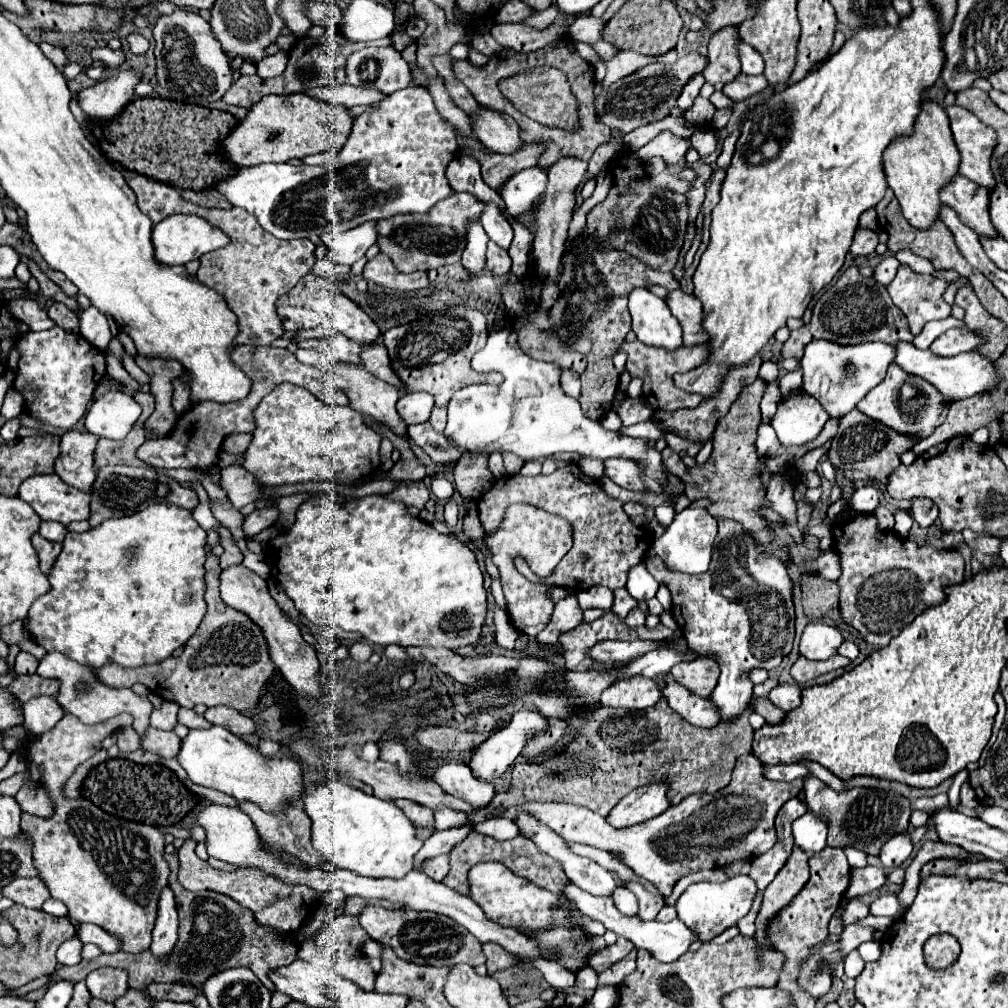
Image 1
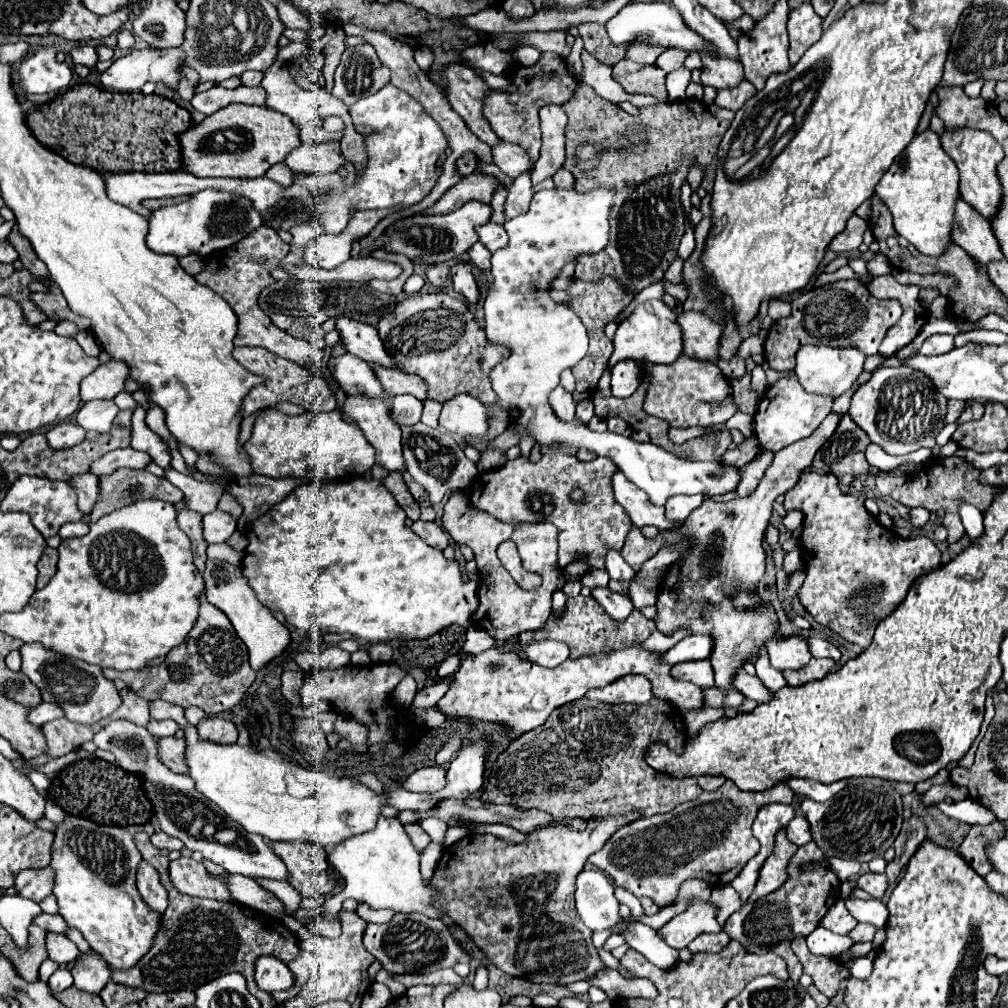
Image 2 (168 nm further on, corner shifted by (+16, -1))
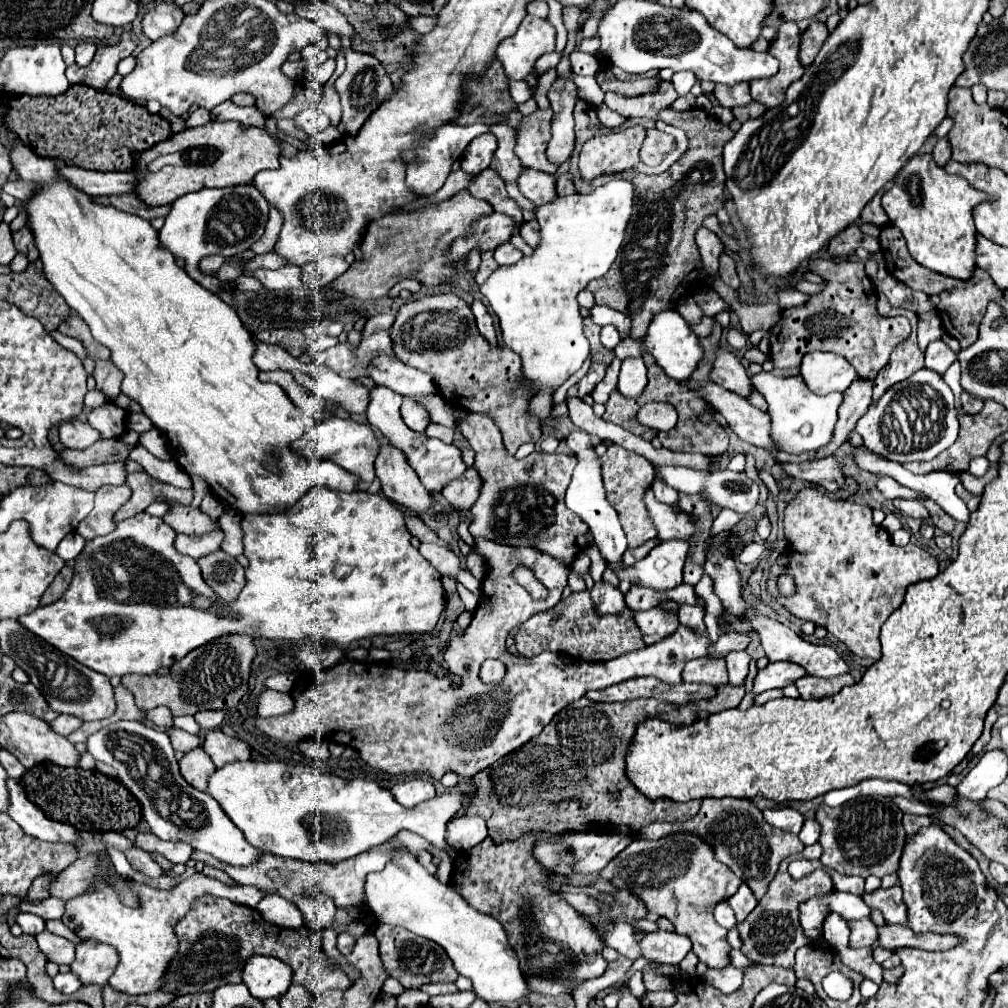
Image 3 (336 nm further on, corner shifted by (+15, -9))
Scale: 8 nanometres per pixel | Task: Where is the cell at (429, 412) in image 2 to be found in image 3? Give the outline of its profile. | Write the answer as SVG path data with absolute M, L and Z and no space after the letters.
M431 423L429 429L425 429L425 435L427 437L435 437L435 439L441 439L443 443L451 445L453 443L453 429L449 427L443 427L443 425L437 425L437 423Z

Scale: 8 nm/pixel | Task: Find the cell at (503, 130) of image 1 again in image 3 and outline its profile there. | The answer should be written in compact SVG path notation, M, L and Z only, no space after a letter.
M523 169L517 185L519 185L519 191L529 201L533 201L535 207L547 205L547 203L555 201L555 197L557 197L557 191L555 191L557 179L555 179L555 175L547 175L547 173L535 171L535 169Z

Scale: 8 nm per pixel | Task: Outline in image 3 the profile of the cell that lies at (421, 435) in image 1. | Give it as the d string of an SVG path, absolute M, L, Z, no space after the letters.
M377 385L375 389L371 389L371 403L369 403L369 409L367 409L367 419L369 423L379 429L385 439L397 447L399 451L403 451L403 455L407 457L409 465L415 469L415 473L419 475L421 483L429 489L429 493L441 493L441 489L445 487L445 483L461 477L465 473L465 463L461 459L461 451L455 447L455 445L445 445L443 441L439 439L431 439L431 437L425 437L423 433L417 433L413 429L409 429L403 419L401 419L401 413L399 413L399 407L401 407L401 401L403 397L393 393L391 389L385 389L381 385Z

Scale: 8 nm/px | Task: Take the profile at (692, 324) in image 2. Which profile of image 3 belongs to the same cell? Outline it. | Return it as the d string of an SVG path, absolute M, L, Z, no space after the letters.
M725 349L717 351L717 361L713 363L713 371L711 371L711 381L745 399L753 393L753 385L745 367L733 353Z

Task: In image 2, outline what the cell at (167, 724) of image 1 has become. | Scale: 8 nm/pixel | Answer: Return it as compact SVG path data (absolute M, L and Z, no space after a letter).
M150 719L146 729L154 737L170 737L170 735L174 735L178 731L178 725L174 721L156 721L156 719Z

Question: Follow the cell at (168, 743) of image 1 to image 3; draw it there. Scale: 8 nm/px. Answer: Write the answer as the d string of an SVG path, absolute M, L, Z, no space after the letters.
M201 747L193 749L193 753L185 753L185 757L179 761L179 767L183 779L199 791L207 791L207 781L211 773L217 769L211 757Z

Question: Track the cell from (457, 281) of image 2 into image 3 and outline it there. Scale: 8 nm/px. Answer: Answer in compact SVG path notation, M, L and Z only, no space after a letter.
M475 301L471 305L473 313L475 313L475 319L477 319L477 327L481 331L481 335L491 343L491 345L497 345L497 333L495 333L495 327L493 327L493 319L487 311L487 307L481 303L481 301Z

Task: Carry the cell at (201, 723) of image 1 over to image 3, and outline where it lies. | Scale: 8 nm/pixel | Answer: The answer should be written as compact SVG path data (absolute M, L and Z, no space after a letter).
M155 707L153 711L147 711L147 719L157 727L173 727L173 717L167 707Z

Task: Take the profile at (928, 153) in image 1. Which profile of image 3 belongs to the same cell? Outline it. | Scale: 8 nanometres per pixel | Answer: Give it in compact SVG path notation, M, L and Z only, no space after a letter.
M917 155L907 161L905 169L897 173L893 187L883 195L883 209L907 239L909 253L919 265L945 277L967 281L977 269L973 209L983 201L989 201L987 193L973 189L963 177L947 175L945 169L935 165L931 155Z

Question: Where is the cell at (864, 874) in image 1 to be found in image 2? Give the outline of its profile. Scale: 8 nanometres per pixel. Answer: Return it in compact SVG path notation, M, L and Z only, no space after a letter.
M870 871L862 873L856 883L858 883L860 889L864 889L866 893L870 893L874 899L880 899L884 895L886 887L888 887L886 875L882 875L882 873L870 873Z

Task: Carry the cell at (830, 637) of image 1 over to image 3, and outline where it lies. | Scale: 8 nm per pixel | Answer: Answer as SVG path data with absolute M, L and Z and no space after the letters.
M777 661L777 663L769 663L765 669L759 669L755 681L753 681L753 689L749 693L745 693L739 709L749 709L755 703L755 697L767 689L783 689L787 685L793 685L797 679L805 677L805 669L801 669L799 665L787 663L787 661Z

